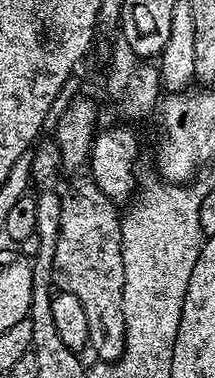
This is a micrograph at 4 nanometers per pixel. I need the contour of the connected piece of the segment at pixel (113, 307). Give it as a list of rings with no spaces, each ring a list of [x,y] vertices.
[[[88,176],[70,183],[61,193],[59,235],[55,243],[53,284],[62,293],[75,295],[83,303],[87,314],[90,350],[97,352],[97,361],[118,361],[125,350],[125,324],[123,323],[123,247],[121,246],[121,219],[118,202],[112,201]]]

